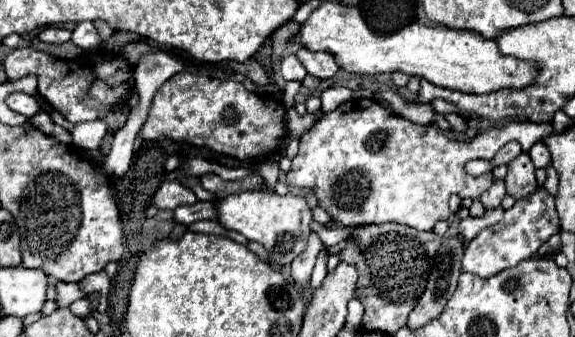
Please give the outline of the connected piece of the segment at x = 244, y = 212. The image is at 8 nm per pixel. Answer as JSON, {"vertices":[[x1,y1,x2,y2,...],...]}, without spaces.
{"vertices":[[243,191,239,195,225,197,221,201,215,201,217,209,217,221,231,231,243,233,247,239,257,241,265,245,265,249,271,253,273,261,277,265,291,263,305,247,311,233,311,209,307,207,305,197,297,195,277,195,271,191]]}

